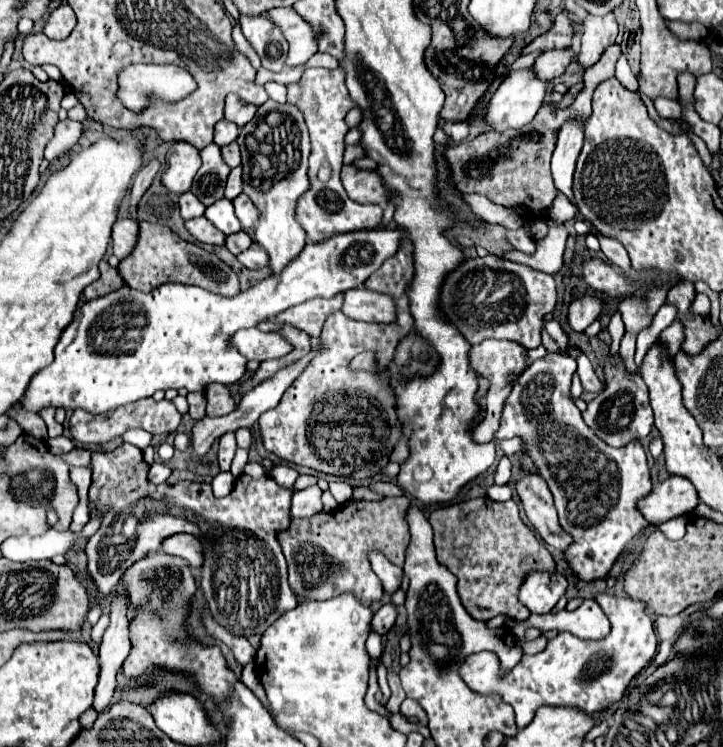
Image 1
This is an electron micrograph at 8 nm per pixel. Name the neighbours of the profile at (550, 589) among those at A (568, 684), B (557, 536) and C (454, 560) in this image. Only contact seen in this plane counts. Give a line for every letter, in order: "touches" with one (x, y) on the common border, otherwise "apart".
A: apart
B: apart
C: touches (521, 583)

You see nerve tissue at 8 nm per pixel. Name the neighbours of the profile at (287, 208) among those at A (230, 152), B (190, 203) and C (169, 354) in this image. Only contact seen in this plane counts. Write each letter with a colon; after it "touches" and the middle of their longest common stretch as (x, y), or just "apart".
A: touches (240, 152)
B: apart
C: touches (290, 260)

